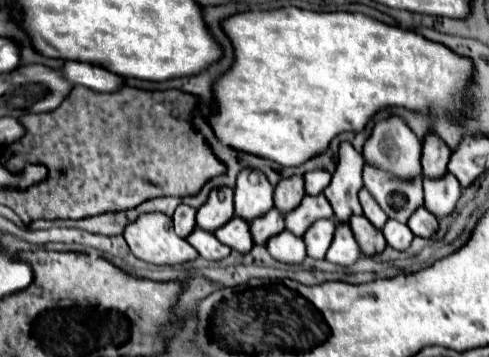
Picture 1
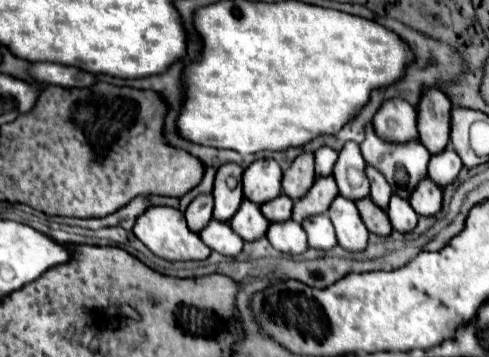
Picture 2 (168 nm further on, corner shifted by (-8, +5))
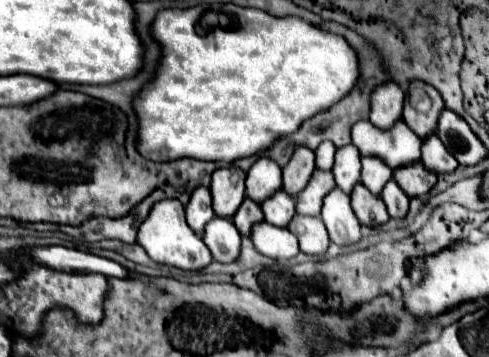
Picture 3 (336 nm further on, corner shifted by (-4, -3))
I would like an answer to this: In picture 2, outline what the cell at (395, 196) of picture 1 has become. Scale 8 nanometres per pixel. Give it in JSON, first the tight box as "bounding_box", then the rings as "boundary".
{"bounding_box":[360,124,430,198],"boundary":[[[368,124],[366,126],[366,138],[360,144],[362,156],[368,164],[380,168],[380,172],[386,176],[388,184],[392,186],[392,192],[396,192],[398,196],[410,198],[412,188],[416,188],[416,184],[428,174],[428,160],[430,160],[430,152],[422,146],[420,140],[410,140],[406,144],[396,144],[396,142],[386,142],[382,140],[376,132],[374,126]]]}

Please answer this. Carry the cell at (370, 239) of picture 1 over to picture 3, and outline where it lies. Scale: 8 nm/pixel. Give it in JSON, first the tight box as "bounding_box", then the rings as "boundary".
{"bounding_box":[352,184,390,226],"boundary":[[[356,184],[352,194],[352,210],[356,212],[356,218],[362,226],[382,226],[390,220],[386,206],[380,196],[370,194],[362,184]]]}

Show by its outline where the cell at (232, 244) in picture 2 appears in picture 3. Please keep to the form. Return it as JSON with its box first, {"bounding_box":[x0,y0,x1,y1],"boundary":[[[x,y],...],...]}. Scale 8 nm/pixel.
{"bounding_box":[204,216,240,262],"boundary":[[[214,216],[204,230],[204,244],[216,262],[234,262],[240,254],[240,234],[230,218]]]}

